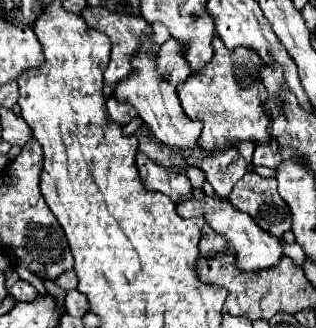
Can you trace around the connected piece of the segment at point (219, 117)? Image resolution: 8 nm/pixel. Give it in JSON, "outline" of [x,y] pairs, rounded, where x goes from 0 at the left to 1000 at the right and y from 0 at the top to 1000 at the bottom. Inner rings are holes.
{"outline":[[[684,113],[671,125],[677,174],[652,210],[627,229],[601,229],[582,259],[563,259],[563,296],[582,345],[601,363],[639,369],[646,393],[627,418],[627,442],[658,466],[696,466],[747,448],[766,430],[797,430],[829,442],[854,430],[854,363],[848,363],[848,277],[829,259],[823,174],[791,162],[791,149],[715,149],[715,137]]]}

